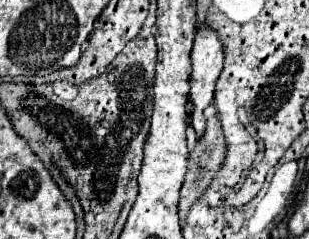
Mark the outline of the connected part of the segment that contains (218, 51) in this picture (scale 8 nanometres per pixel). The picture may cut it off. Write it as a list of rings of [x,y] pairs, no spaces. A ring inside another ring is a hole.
[[[203,23],[195,33],[195,43],[191,51],[193,71],[189,77],[189,87],[191,87],[189,101],[193,103],[191,127],[197,131],[197,135],[205,131],[203,109],[213,99],[213,91],[223,67],[223,59],[225,59],[225,47],[217,31],[213,31],[207,23]]]

